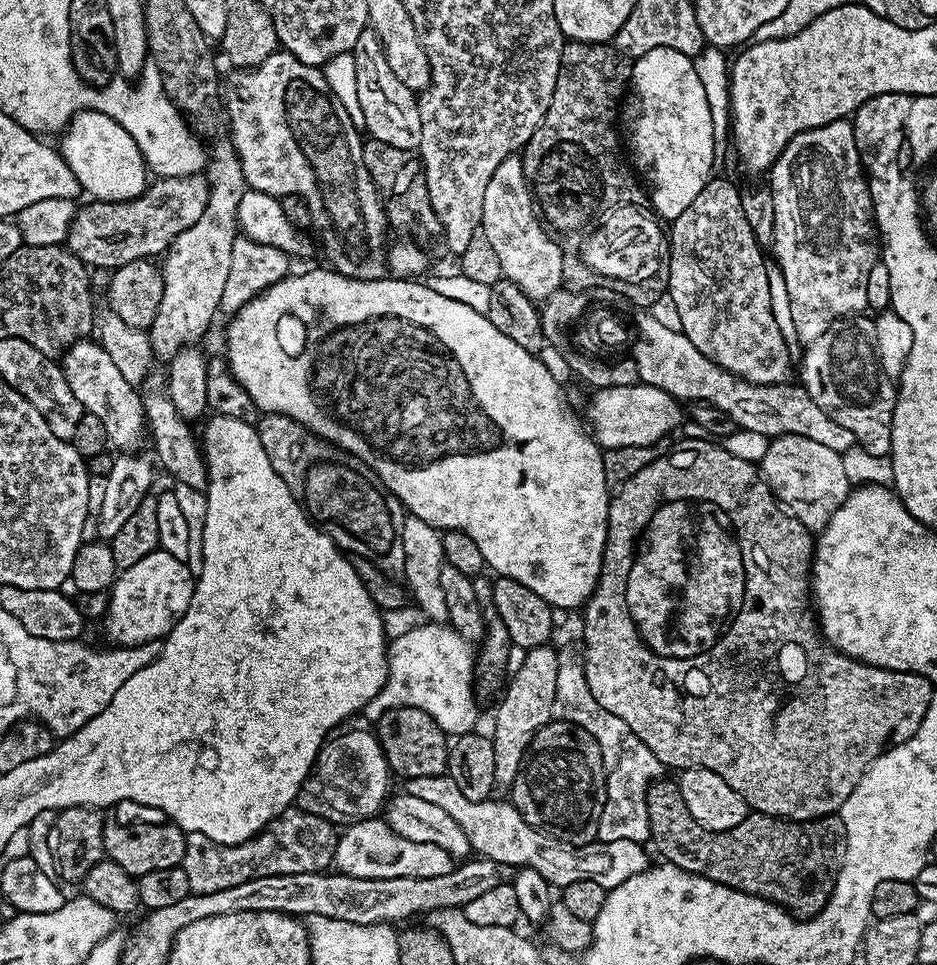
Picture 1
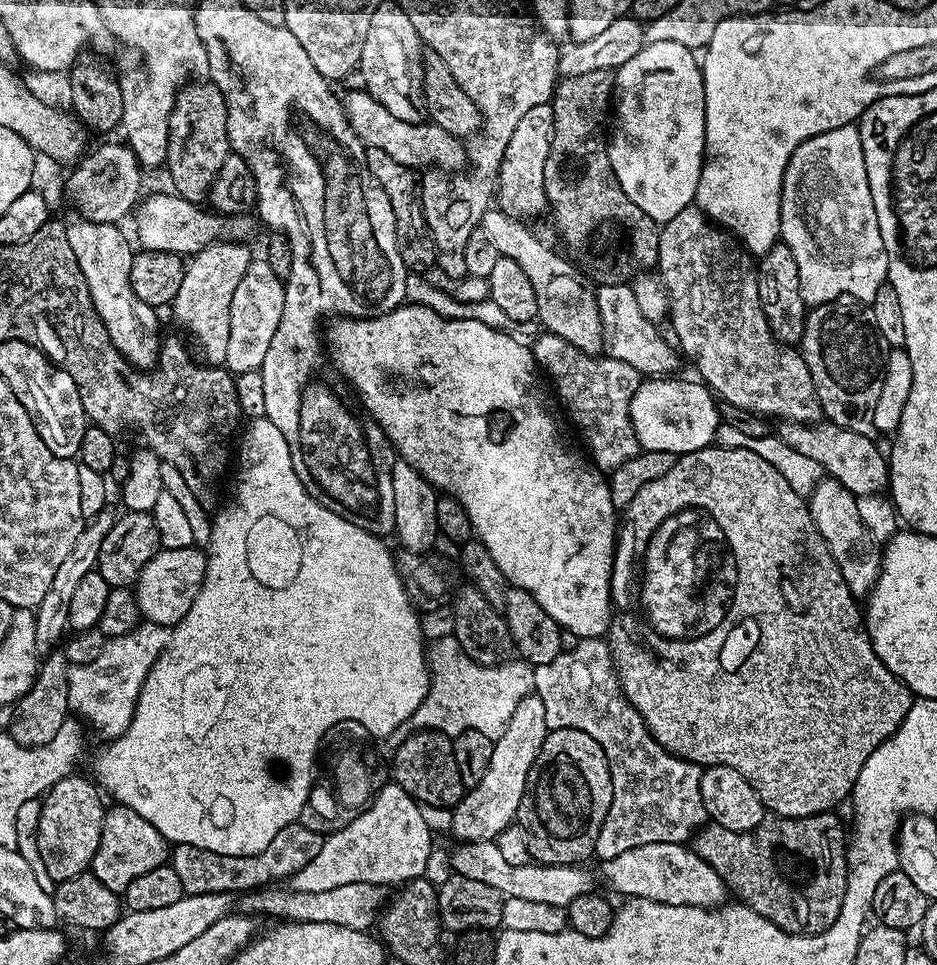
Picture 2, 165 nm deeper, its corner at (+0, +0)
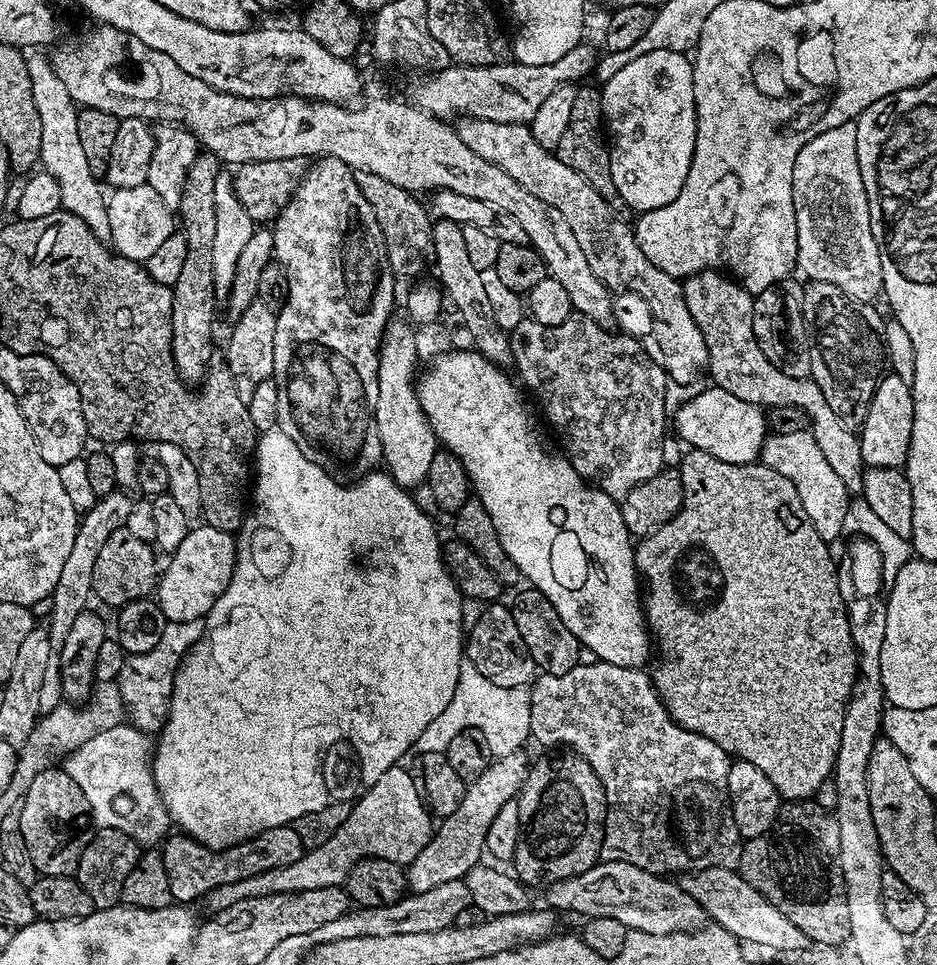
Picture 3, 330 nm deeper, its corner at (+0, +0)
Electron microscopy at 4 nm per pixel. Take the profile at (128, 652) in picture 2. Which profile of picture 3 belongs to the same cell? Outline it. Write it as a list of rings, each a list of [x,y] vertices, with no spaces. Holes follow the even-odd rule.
[[[204,620],[194,622],[167,623],[161,640],[149,653],[134,653],[124,661],[115,682],[121,692],[124,711],[132,727],[149,734],[159,733],[168,717],[168,707],[172,701],[174,678],[185,656],[201,643],[200,636],[206,629]]]

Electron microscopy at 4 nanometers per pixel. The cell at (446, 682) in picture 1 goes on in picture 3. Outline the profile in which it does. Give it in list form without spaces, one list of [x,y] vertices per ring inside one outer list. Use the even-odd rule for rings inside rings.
[[[461,663],[457,685],[454,686],[454,696],[450,704],[418,738],[415,751],[438,751],[447,753],[450,738],[467,728],[482,730],[482,738],[486,738],[486,746],[493,757],[509,756],[520,752],[524,743],[529,743],[532,731],[530,730],[530,702],[532,694],[528,688],[503,688],[494,686],[490,678],[482,678],[473,664]]]

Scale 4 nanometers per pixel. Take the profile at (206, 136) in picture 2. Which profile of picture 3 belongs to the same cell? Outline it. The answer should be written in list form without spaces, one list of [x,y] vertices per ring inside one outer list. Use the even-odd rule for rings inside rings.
[[[211,154],[197,155],[196,160],[190,166],[190,170],[186,176],[186,182],[184,183],[184,189],[182,190],[182,202],[178,209],[178,220],[182,225],[182,231],[186,238],[186,258],[182,270],[178,273],[178,282],[174,282],[170,287],[172,290],[172,361],[176,367],[176,372],[180,375],[181,380],[189,386],[196,386],[203,381],[204,377],[208,374],[208,369],[213,363],[214,357],[212,357],[212,323],[216,320],[216,303],[218,303],[218,297],[216,295],[216,287],[214,286],[214,233],[216,229],[216,223],[218,223],[218,214],[214,214],[214,182],[218,182],[218,178],[222,174],[222,164],[215,156]]]

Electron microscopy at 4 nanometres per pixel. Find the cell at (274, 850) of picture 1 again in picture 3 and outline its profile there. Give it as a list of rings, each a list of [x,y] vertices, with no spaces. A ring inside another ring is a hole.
[[[292,826],[266,830],[229,848],[207,848],[189,836],[169,835],[159,851],[162,854],[162,866],[166,868],[166,879],[170,882],[173,901],[177,905],[188,906],[191,905],[191,900],[203,901],[208,893],[218,890],[218,886],[230,886],[230,882],[242,882],[242,878],[298,862],[306,849],[301,833],[296,833],[296,830]]]

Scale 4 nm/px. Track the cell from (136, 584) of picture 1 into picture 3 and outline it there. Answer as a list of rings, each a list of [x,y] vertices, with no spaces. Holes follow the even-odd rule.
[[[201,523],[199,527],[193,527],[186,534],[186,538],[182,538],[182,546],[178,546],[178,550],[167,557],[168,565],[165,568],[163,565],[158,576],[154,599],[160,605],[161,612],[169,624],[204,620],[208,611],[214,606],[214,602],[218,598],[222,598],[226,586],[230,586],[230,578],[234,574],[236,565],[235,535],[226,530],[214,530],[214,526],[205,523]]]

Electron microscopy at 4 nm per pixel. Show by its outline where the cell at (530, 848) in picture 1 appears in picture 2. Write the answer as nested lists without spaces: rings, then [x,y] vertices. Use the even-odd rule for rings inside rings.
[[[650,842],[650,846],[634,846],[634,850],[626,850],[626,854],[618,854],[618,858],[603,861],[604,876],[612,883],[612,888],[616,892],[621,892],[621,897],[637,900],[638,898],[646,898],[653,904],[665,904],[666,906],[698,906],[699,908],[714,908],[723,905],[726,900],[726,889],[722,878],[718,878],[718,874],[714,874],[714,870],[703,858],[696,853],[691,847],[684,844],[675,844],[674,842]]]

